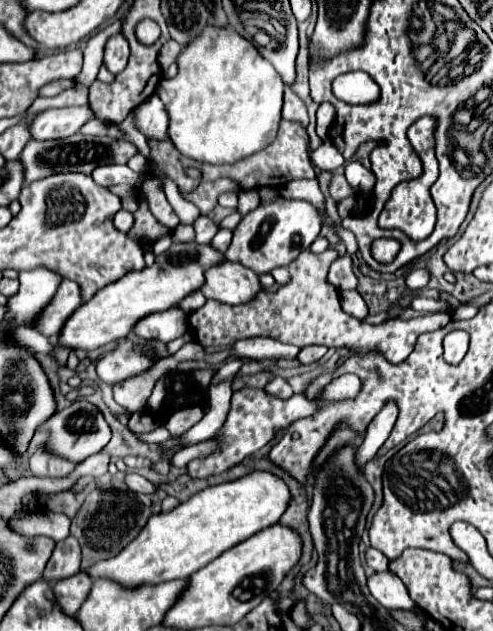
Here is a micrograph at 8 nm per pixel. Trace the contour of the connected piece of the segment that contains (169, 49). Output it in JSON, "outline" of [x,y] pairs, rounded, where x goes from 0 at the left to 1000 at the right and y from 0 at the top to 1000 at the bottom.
{"outline":[[[345,63],[345,67],[337,67],[337,70],[329,73],[329,79],[325,79],[325,86],[320,86],[320,98],[325,98],[325,105],[329,105],[333,114],[337,114],[341,105],[357,95],[357,89],[365,86],[365,79],[369,79],[369,73],[365,73],[361,67],[353,67],[353,63]]]}

